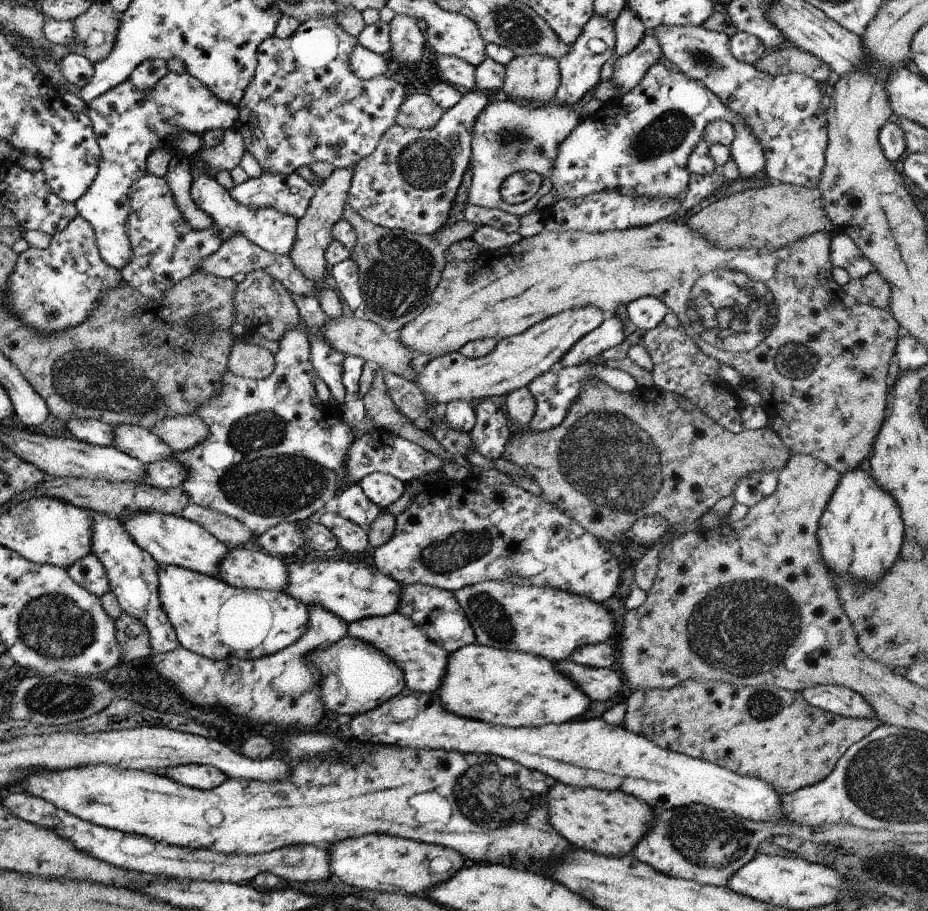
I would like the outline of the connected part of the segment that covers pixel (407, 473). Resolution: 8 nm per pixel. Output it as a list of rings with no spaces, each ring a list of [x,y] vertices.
[[[375,432],[370,435],[362,434],[348,448],[343,458],[343,482],[348,485],[358,484],[365,476],[372,473],[384,473],[392,475],[405,484],[410,484],[419,476],[441,472],[442,466],[447,460],[438,458],[435,454],[424,450],[422,446],[414,444],[401,436],[392,433]]]

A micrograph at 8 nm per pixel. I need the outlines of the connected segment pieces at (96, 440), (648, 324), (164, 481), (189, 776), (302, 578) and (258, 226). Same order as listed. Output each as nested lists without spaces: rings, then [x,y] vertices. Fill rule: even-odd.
[[[87,418],[70,419],[66,426],[75,439],[93,445],[113,446],[114,427],[102,421]]]
[[[655,296],[637,298],[627,304],[627,315],[635,329],[647,331],[655,329],[668,314],[666,303]]]
[[[164,459],[145,466],[143,482],[151,487],[167,489],[181,485],[187,477],[187,470],[175,459]]]
[[[180,765],[167,768],[164,774],[180,784],[200,790],[212,790],[228,779],[221,770],[210,765]]]
[[[332,559],[323,562],[298,560],[286,566],[290,571],[286,593],[306,606],[322,607],[348,624],[397,611],[402,584],[382,574],[376,567],[366,566],[362,562]]]
[[[194,153],[188,159],[190,160],[189,172],[192,174],[193,182],[191,184],[191,198],[199,210],[204,211],[210,218],[212,224],[218,232],[220,238],[226,241],[236,234],[244,234],[250,242],[256,244],[262,250],[266,250],[272,256],[289,256],[294,240],[296,240],[296,232],[298,228],[298,219],[294,216],[280,213],[274,208],[268,209],[252,209],[240,202],[236,202],[230,196],[228,190],[225,190],[215,178],[212,178],[206,170],[196,168],[196,156]]]

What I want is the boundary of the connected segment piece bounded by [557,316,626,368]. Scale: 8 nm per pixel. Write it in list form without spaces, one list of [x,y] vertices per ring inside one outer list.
[[[608,316],[600,327],[595,328],[574,344],[557,367],[576,366],[582,362],[600,360],[604,350],[621,343],[626,343],[623,322],[616,316]]]

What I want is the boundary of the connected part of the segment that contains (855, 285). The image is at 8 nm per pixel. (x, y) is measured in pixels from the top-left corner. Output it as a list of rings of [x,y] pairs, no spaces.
[[[872,272],[862,278],[850,279],[843,289],[848,296],[854,297],[859,303],[881,309],[889,308],[891,286],[878,272]]]

